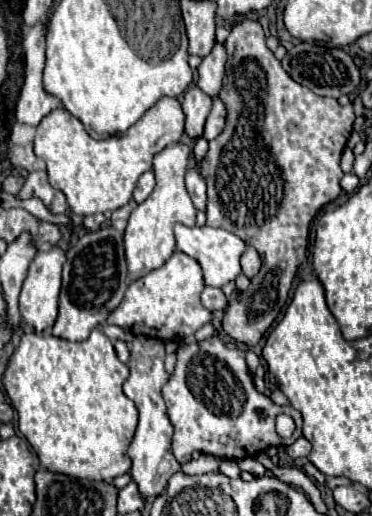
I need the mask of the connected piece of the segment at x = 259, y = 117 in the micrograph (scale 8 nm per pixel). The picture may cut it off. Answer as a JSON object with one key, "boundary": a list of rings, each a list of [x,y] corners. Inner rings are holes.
{"boundary":[[[241,20],[239,24],[235,24],[229,32],[229,38],[225,40],[225,48],[227,48],[227,54],[229,54],[229,60],[227,60],[227,70],[225,70],[225,78],[223,78],[223,88],[219,92],[219,98],[225,102],[227,106],[227,126],[225,130],[209,142],[209,152],[203,160],[203,178],[207,182],[207,196],[209,196],[209,202],[207,202],[207,224],[209,226],[217,226],[217,228],[223,228],[227,232],[233,232],[237,234],[241,240],[245,240],[245,244],[253,246],[259,256],[261,256],[261,270],[257,276],[251,278],[251,286],[245,290],[245,292],[239,292],[235,300],[229,302],[227,310],[225,310],[225,316],[221,320],[221,330],[223,334],[237,342],[237,344],[245,344],[247,348],[253,348],[261,338],[263,334],[269,330],[269,326],[275,322],[275,318],[279,316],[281,308],[285,306],[287,302],[287,296],[289,296],[289,290],[291,290],[291,282],[293,282],[293,276],[297,272],[297,266],[301,264],[301,260],[305,260],[305,254],[307,254],[307,240],[309,240],[309,226],[315,218],[315,214],[319,212],[319,208],[323,204],[329,204],[333,202],[339,194],[341,194],[341,186],[339,186],[339,180],[343,176],[341,172],[341,166],[339,166],[339,158],[341,158],[341,152],[347,144],[347,138],[351,136],[353,132],[353,120],[355,120],[355,112],[353,112],[353,104],[347,104],[347,106],[341,106],[335,98],[323,98],[323,96],[317,96],[313,94],[309,88],[297,84],[283,68],[281,68],[281,62],[273,56],[273,52],[265,46],[265,32],[261,28],[261,24],[257,20]]]}

